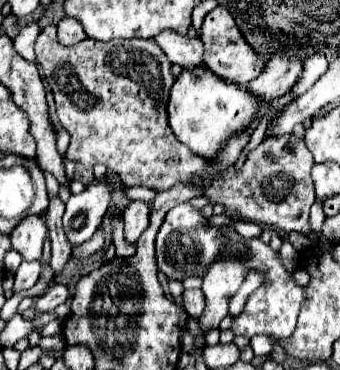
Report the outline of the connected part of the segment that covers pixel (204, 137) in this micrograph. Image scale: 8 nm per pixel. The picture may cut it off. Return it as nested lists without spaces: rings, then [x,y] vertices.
[[[183,69],[171,87],[167,113],[175,137],[197,155],[209,159],[209,157],[217,157],[227,147],[233,135],[239,135],[245,129],[249,129],[251,123],[259,125],[263,119],[269,117],[269,113],[271,119],[265,135],[271,137],[271,129],[277,125],[281,109],[273,109],[273,103],[263,101],[261,97],[253,95],[245,87],[229,83],[219,75],[209,73],[207,69],[197,71],[197,75],[193,71]]]

